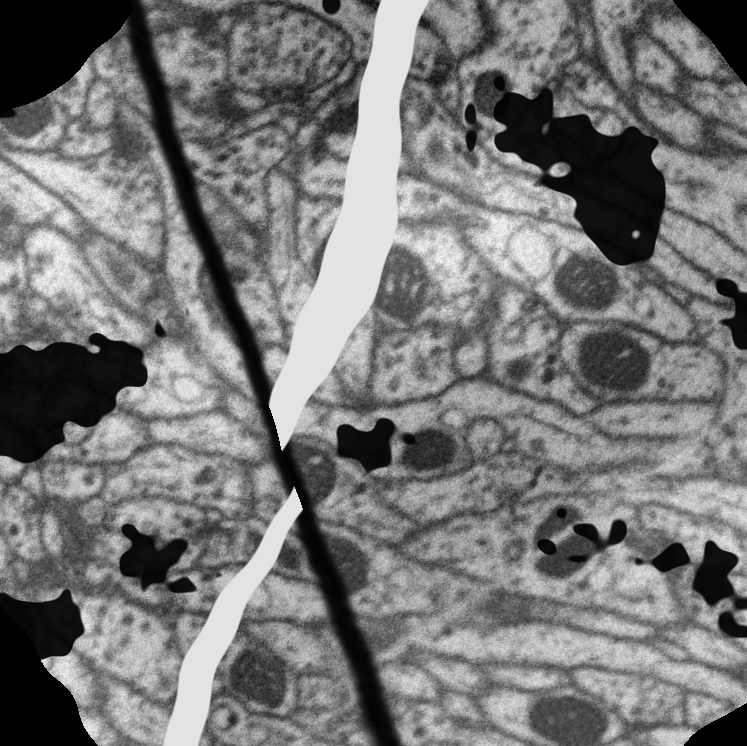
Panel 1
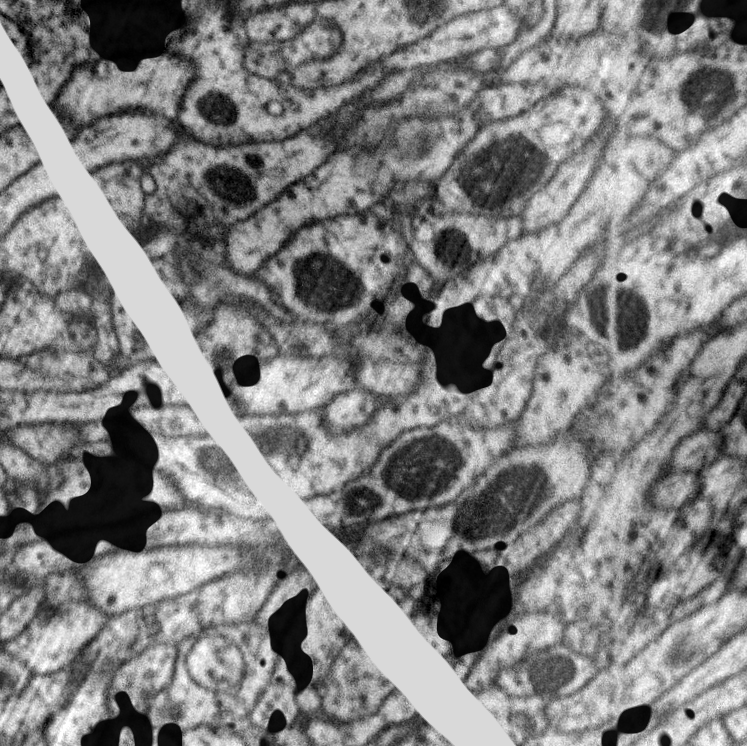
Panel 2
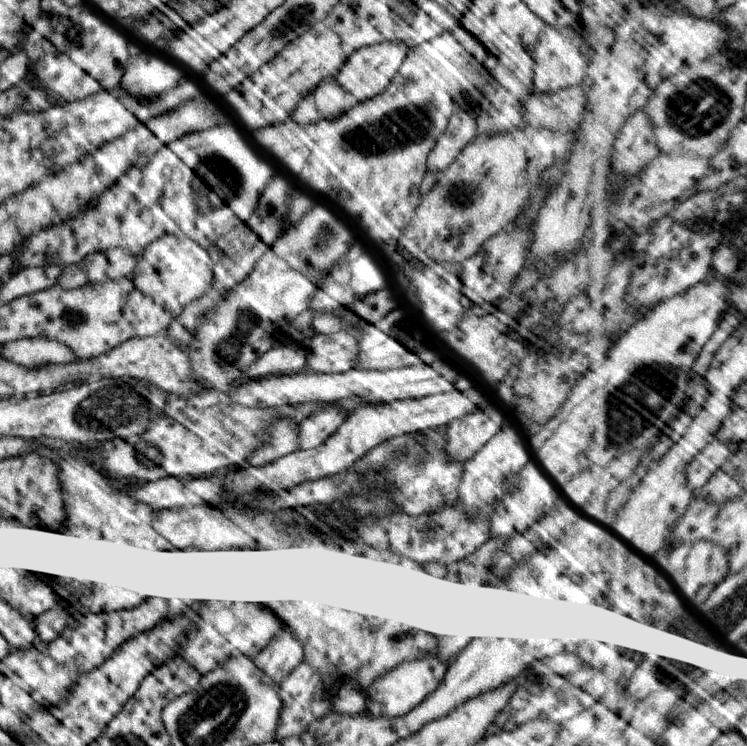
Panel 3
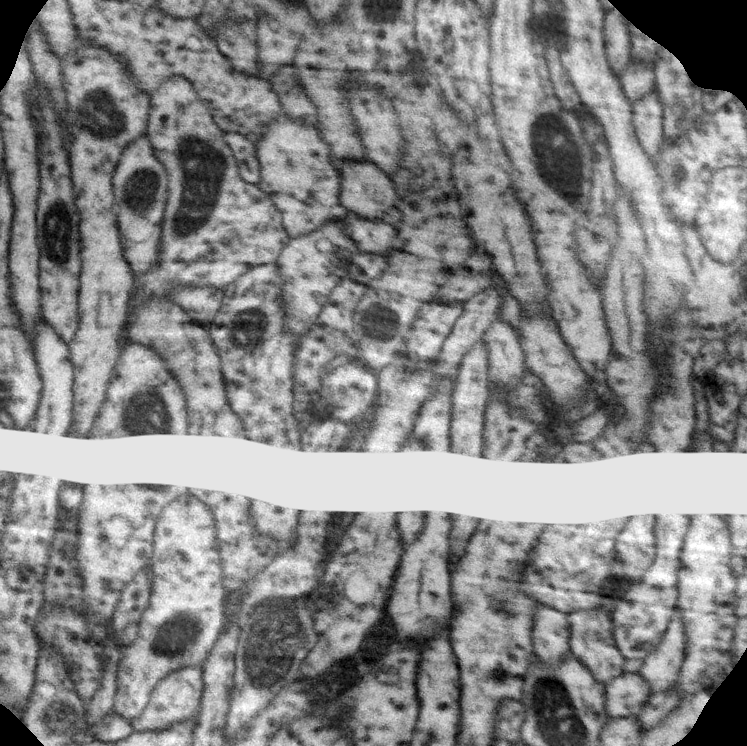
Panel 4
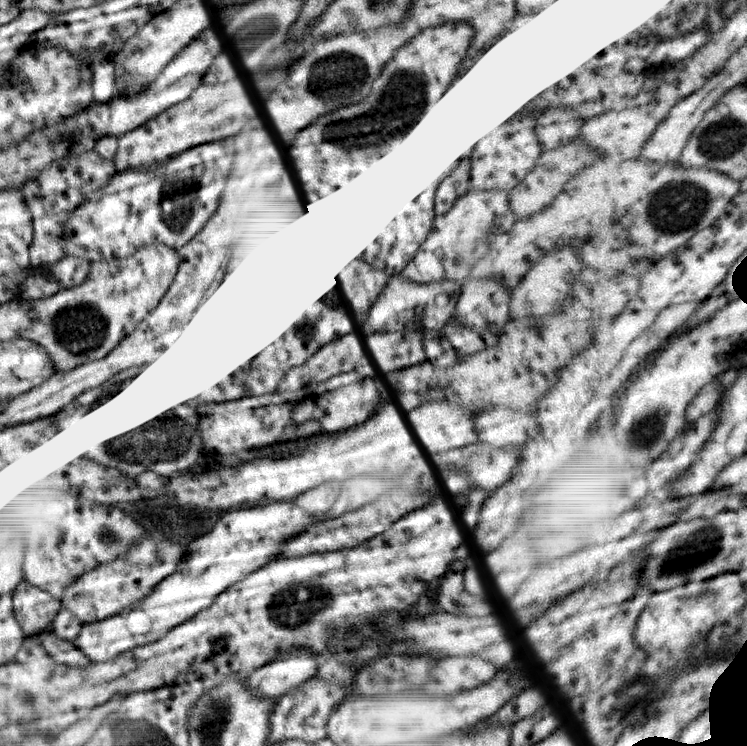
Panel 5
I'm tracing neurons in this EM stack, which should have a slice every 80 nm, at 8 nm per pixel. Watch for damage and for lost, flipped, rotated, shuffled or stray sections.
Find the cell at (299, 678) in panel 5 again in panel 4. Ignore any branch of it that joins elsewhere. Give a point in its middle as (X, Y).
(551, 634)

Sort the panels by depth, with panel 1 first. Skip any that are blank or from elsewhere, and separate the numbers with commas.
1, 2, 3, 4, 5

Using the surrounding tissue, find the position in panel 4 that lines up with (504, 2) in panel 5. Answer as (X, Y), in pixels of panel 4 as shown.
(173, 24)

